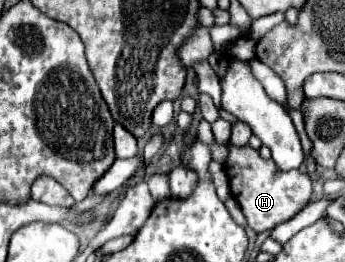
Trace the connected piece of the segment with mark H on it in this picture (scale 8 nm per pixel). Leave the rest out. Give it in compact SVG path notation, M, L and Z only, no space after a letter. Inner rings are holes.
M251 146L233 148L229 150L229 158L225 162L225 172L229 176L229 186L233 198L239 202L247 226L255 230L255 234L269 232L275 226L291 220L295 214L299 214L309 202L311 202L311 178L301 170L289 170L283 172L275 166L273 160L263 160L257 150Z

